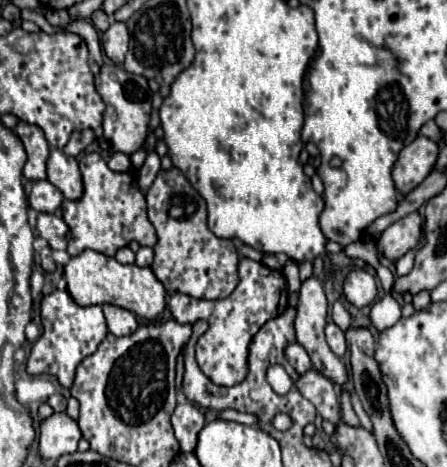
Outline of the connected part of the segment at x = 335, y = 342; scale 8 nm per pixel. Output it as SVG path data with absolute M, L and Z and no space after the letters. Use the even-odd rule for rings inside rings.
M328 323L326 325L326 341L330 345L330 349L342 357L346 353L346 339L344 339L344 331L340 331L340 327L336 327L336 323Z

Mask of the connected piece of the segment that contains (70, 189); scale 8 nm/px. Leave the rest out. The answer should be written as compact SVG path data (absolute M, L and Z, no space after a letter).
M52 149L48 159L48 181L56 185L62 195L70 201L78 201L82 197L82 177L78 171L78 161L74 157L64 155L60 149Z

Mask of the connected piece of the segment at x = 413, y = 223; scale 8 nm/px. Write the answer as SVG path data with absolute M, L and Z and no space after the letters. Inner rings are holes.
M408 213L404 219L392 223L386 231L376 239L376 249L380 257L390 261L400 259L406 251L416 247L422 235L422 217L418 213Z

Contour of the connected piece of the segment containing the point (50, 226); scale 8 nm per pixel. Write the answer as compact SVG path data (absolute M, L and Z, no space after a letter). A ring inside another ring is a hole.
M40 213L36 225L40 237L44 237L52 249L66 249L68 243L68 225L60 215L54 213Z

